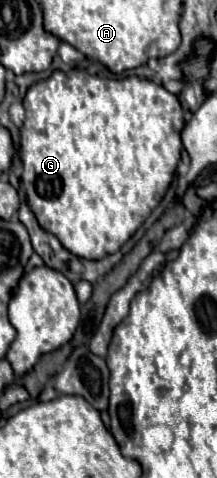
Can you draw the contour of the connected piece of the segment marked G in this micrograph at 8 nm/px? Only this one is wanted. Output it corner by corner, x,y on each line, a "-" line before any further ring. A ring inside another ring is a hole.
73,68
69,72
55,70
49,78
33,84
27,90
23,106
27,110
27,116
25,116
25,122
21,126
21,162
23,162
23,180
21,182
23,182
23,188
27,192
27,202
33,210
39,226
43,230
55,234
59,238
59,242
69,252
73,252
75,256
81,256
81,258
97,260
97,258
103,258
107,254
117,252
135,234
135,230
143,224
143,220
151,214
151,210
159,204
161,196
167,192
167,188
173,180
177,162
181,158
181,148
183,148
181,146
181,130
185,126
185,118
183,118
179,98
175,94
167,92
163,86
159,86
151,80
139,80
137,76
117,80
117,78
91,76
85,70

